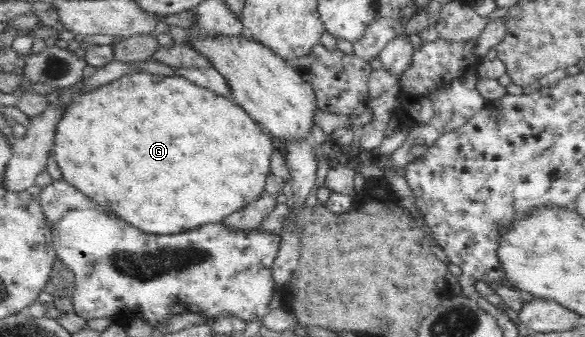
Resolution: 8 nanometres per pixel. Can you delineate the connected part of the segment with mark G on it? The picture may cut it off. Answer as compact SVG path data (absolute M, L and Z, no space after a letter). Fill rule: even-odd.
M131 72L123 75L120 79L72 98L57 122L51 151L54 152L55 160L62 171L62 178L75 186L81 193L89 195L97 203L107 203L119 217L127 219L127 222L139 227L144 232L167 235L185 233L202 225L219 224L228 215L238 212L252 201L257 201L259 195L266 191L267 175L272 173L271 157L274 156L276 149L273 147L271 138L272 136L263 129L263 126L240 105L233 102L230 97L218 95L210 89L191 83L184 77Z

